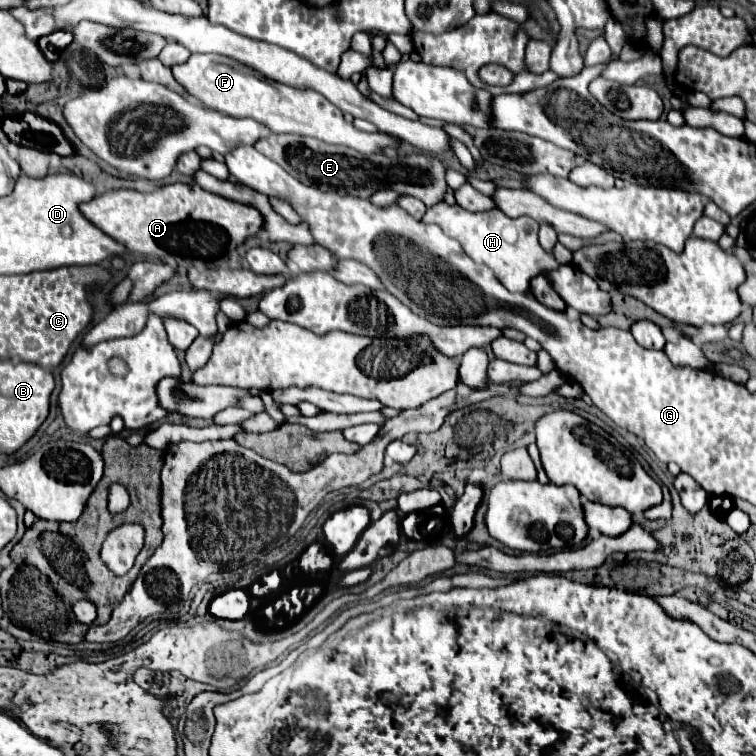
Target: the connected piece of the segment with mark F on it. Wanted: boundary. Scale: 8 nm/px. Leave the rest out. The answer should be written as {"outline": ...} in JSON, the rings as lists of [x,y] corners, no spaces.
{"outline":[[[195,53],[189,61],[171,67],[171,71],[175,79],[203,105],[233,117],[251,117],[255,121],[265,123],[273,133],[307,135],[325,143],[347,145],[361,153],[381,153],[381,147],[399,147],[399,141],[391,139],[385,133],[363,133],[355,129],[343,119],[343,113],[331,101],[321,97],[321,93],[299,91],[269,81],[255,73],[255,69],[241,65],[231,57],[221,57],[215,53]]]}

